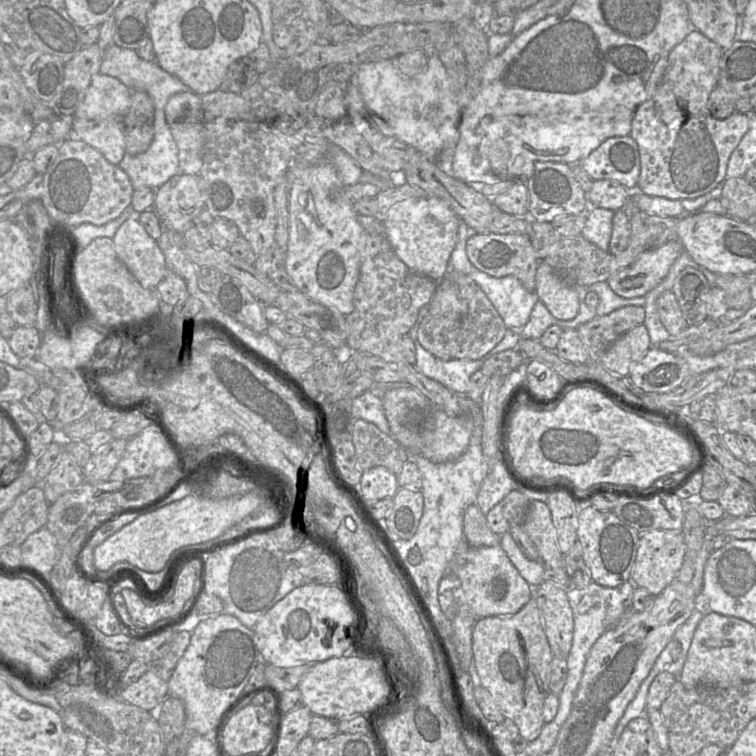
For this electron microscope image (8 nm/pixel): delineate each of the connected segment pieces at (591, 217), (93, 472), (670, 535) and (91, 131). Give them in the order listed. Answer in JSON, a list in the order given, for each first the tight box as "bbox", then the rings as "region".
[{"bbox":[581,207,614,251],"region":[[[589,207],[581,236],[601,250],[609,251],[614,213],[610,209]]]},{"bbox":[83,438,127,483],"region":[[[114,438],[93,453],[87,465],[83,468],[85,481],[89,483],[108,481],[123,456],[127,442],[126,439]]]},{"bbox":[630,530,686,596],"region":[[[652,530],[639,534],[639,545],[630,578],[634,589],[642,587],[654,596],[659,595],[676,579],[685,553],[686,544],[682,531]]]},{"bbox":[67,74,131,166],"region":[[[96,74],[92,77],[85,98],[73,116],[67,139],[81,140],[96,149],[112,165],[118,166],[126,154],[124,119],[130,107],[131,91],[111,76]]]}]

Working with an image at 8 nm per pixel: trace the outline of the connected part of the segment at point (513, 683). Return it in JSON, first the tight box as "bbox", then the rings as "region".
{"bbox":[472,597,554,742],"region":[[[535,597],[513,615],[478,619],[472,632],[472,653],[481,685],[491,694],[505,719],[515,723],[520,736],[527,742],[534,741],[545,724],[542,708],[550,693],[549,668],[554,657]]]}

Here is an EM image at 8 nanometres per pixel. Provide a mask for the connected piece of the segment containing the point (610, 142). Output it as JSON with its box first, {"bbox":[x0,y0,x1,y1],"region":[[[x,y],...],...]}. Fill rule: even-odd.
{"bbox":[579,135,640,192],"region":[[[630,135],[606,139],[579,164],[593,181],[615,180],[631,192],[637,189],[640,155]]]}

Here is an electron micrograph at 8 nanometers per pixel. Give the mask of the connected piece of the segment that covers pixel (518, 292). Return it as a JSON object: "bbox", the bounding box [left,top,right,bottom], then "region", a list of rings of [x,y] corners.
{"bbox":[449,222,539,357],"region":[[[461,222],[459,226],[457,244],[451,254],[449,262],[449,272],[456,270],[469,276],[485,293],[508,328],[501,342],[497,344],[496,347],[487,356],[485,356],[489,357],[499,352],[518,348],[518,345],[522,340],[519,330],[529,321],[531,312],[539,299],[535,292],[528,291],[521,281],[516,277],[493,277],[477,269],[470,262],[466,253],[466,242],[472,234],[473,231],[465,223]]]}

